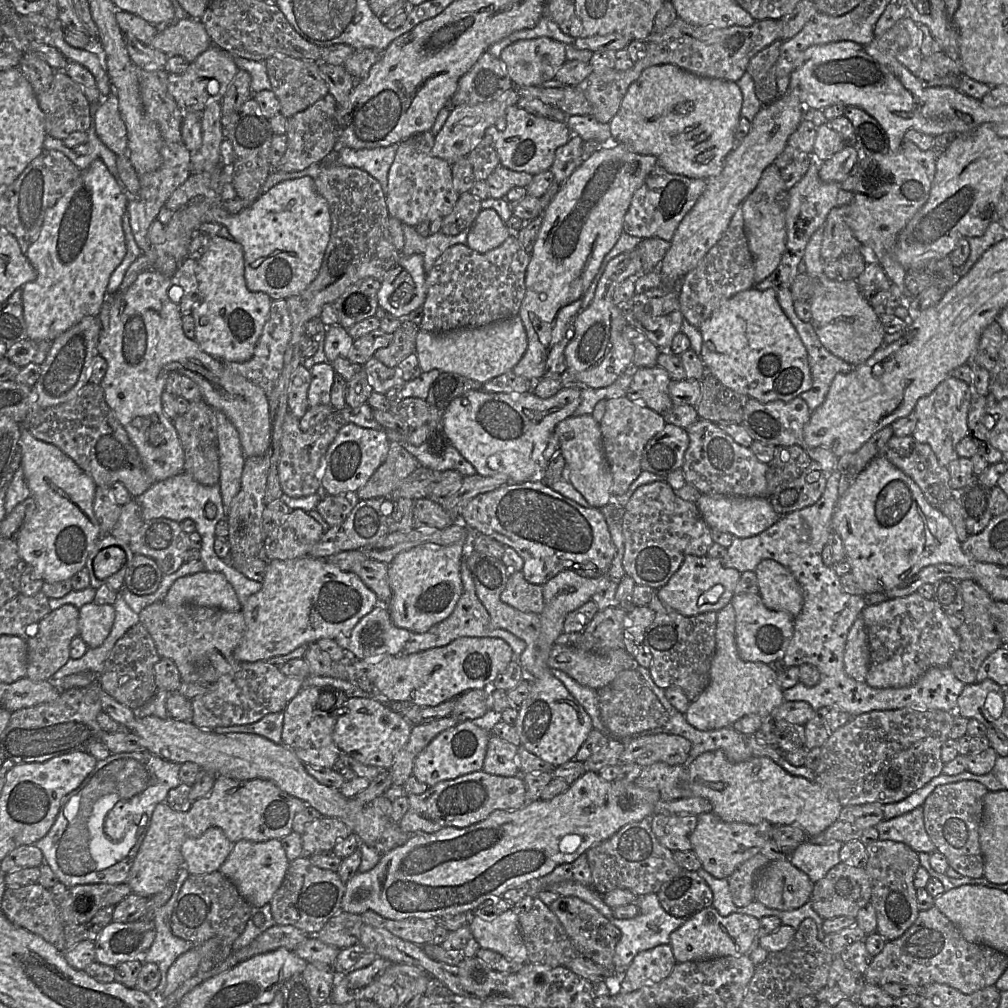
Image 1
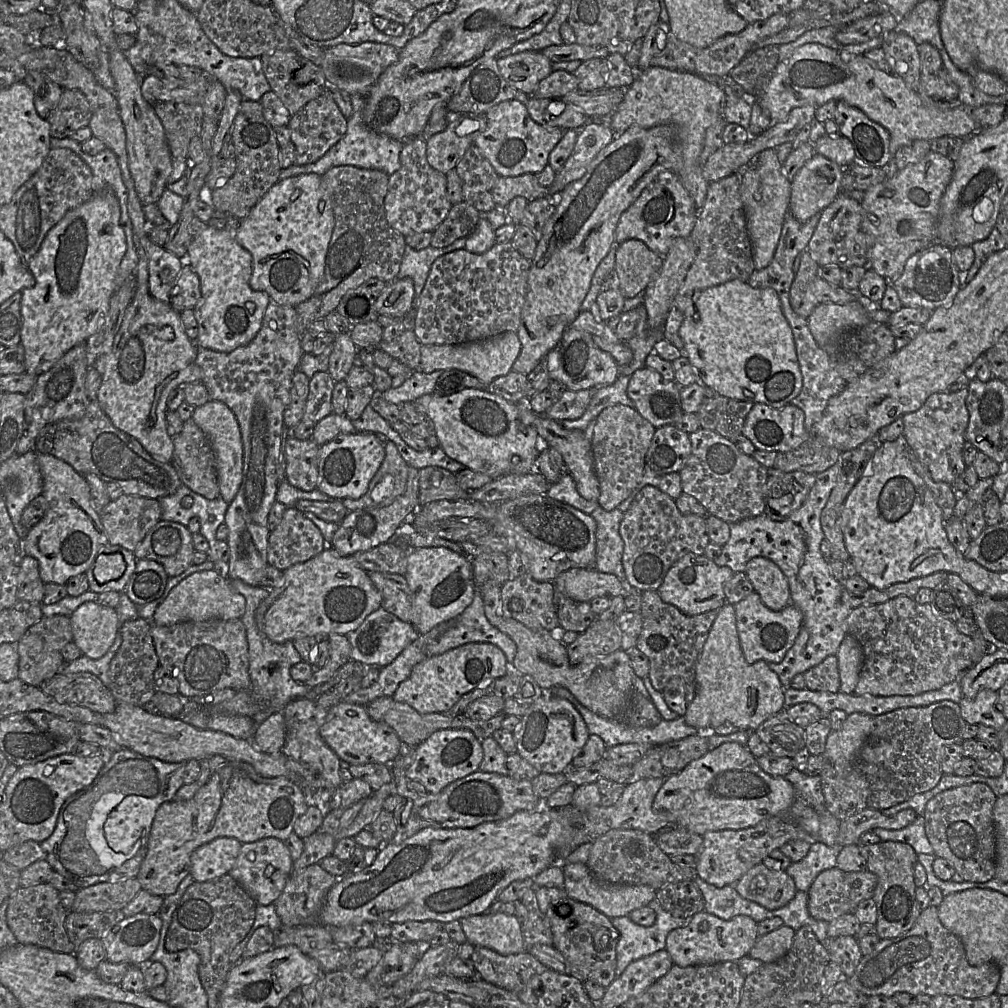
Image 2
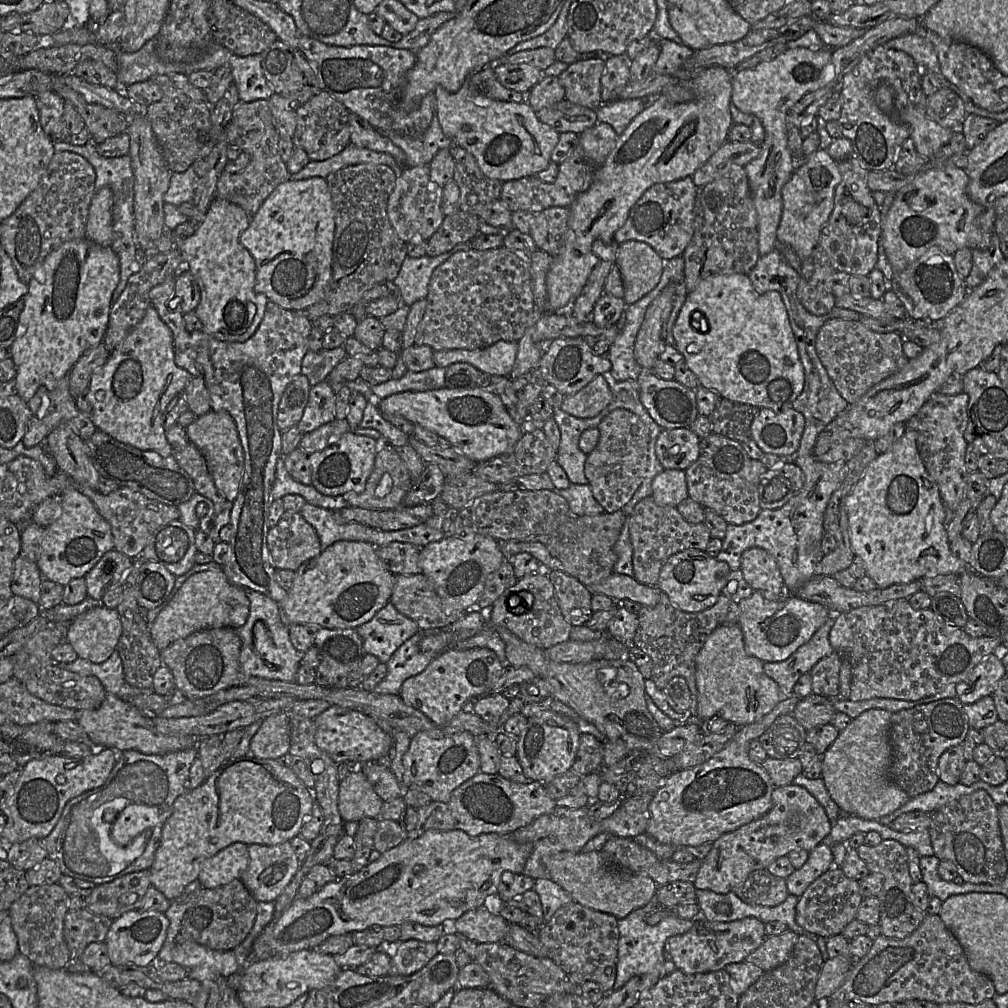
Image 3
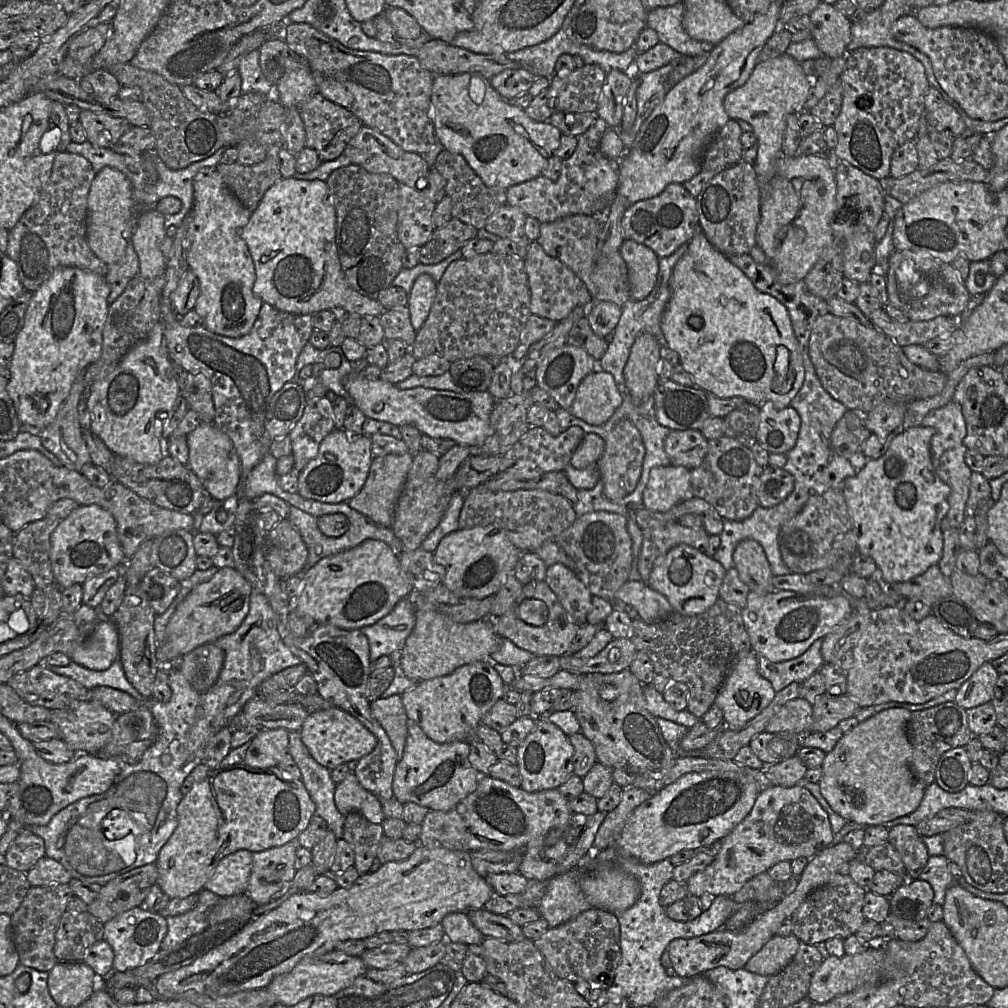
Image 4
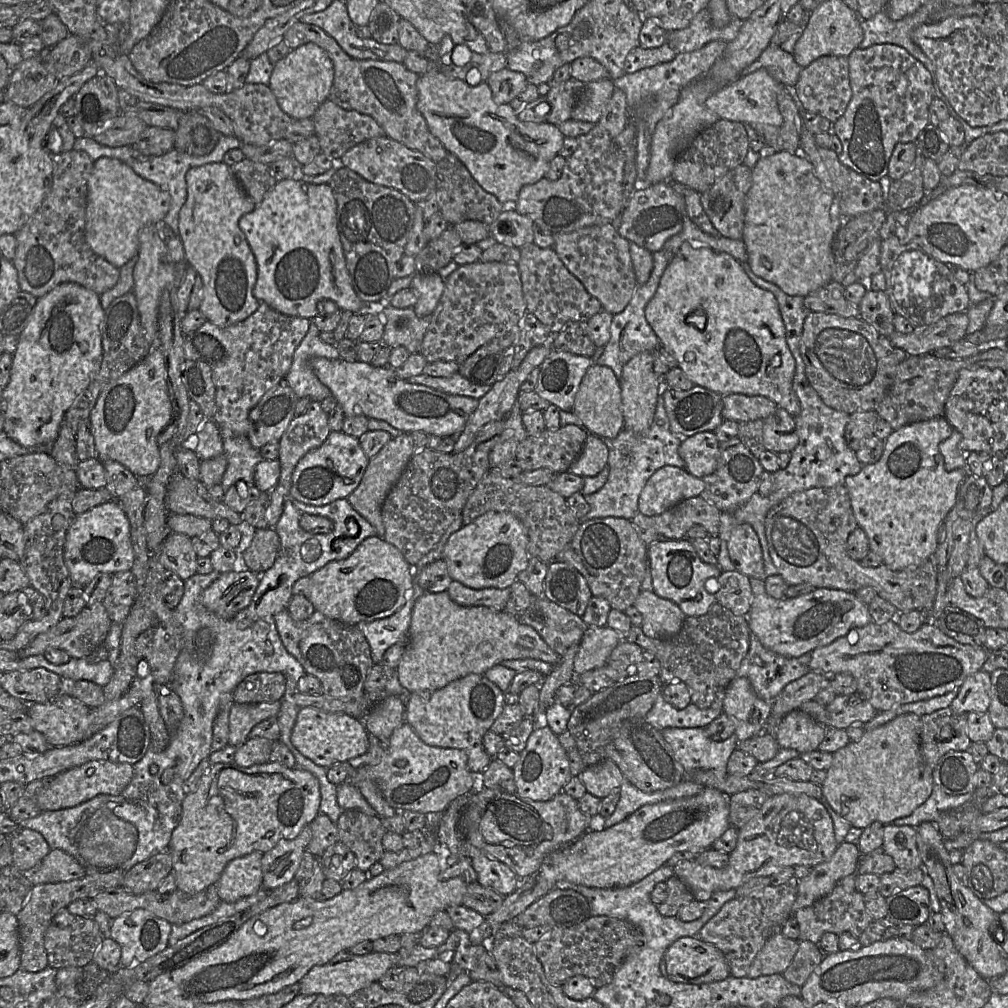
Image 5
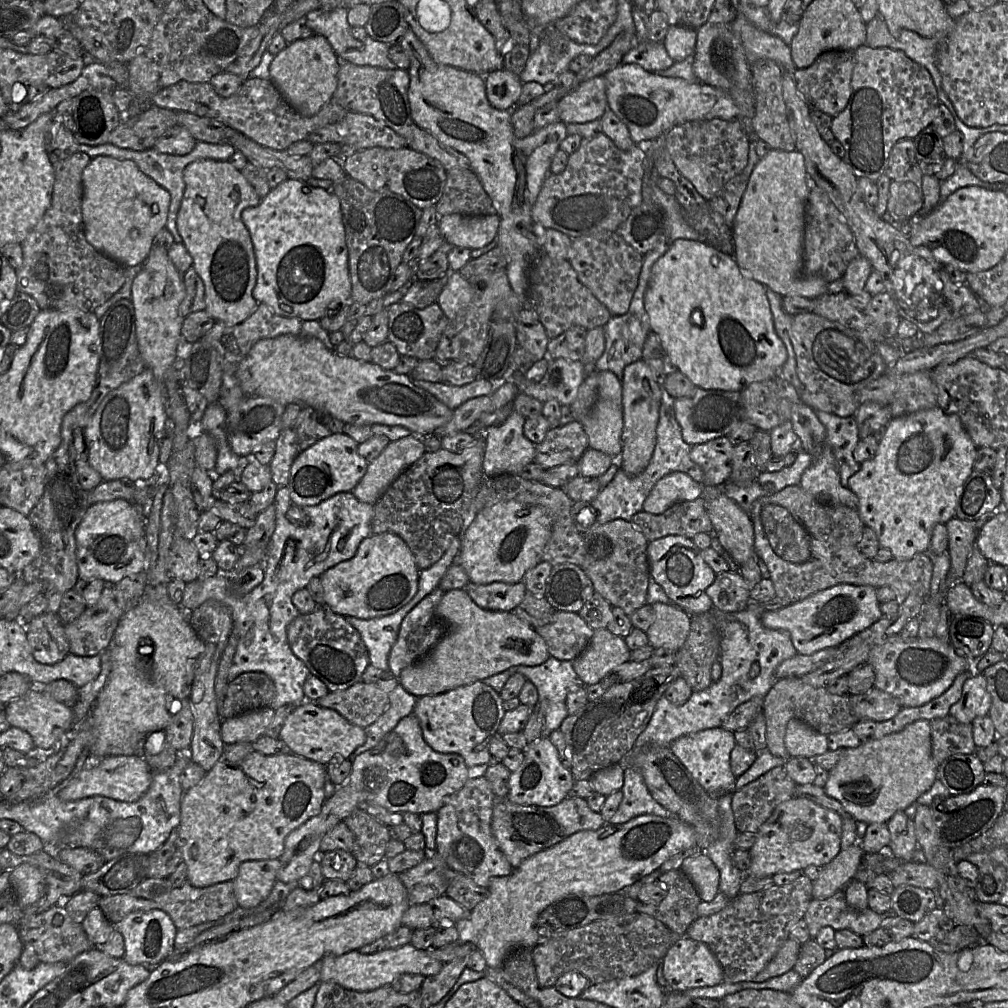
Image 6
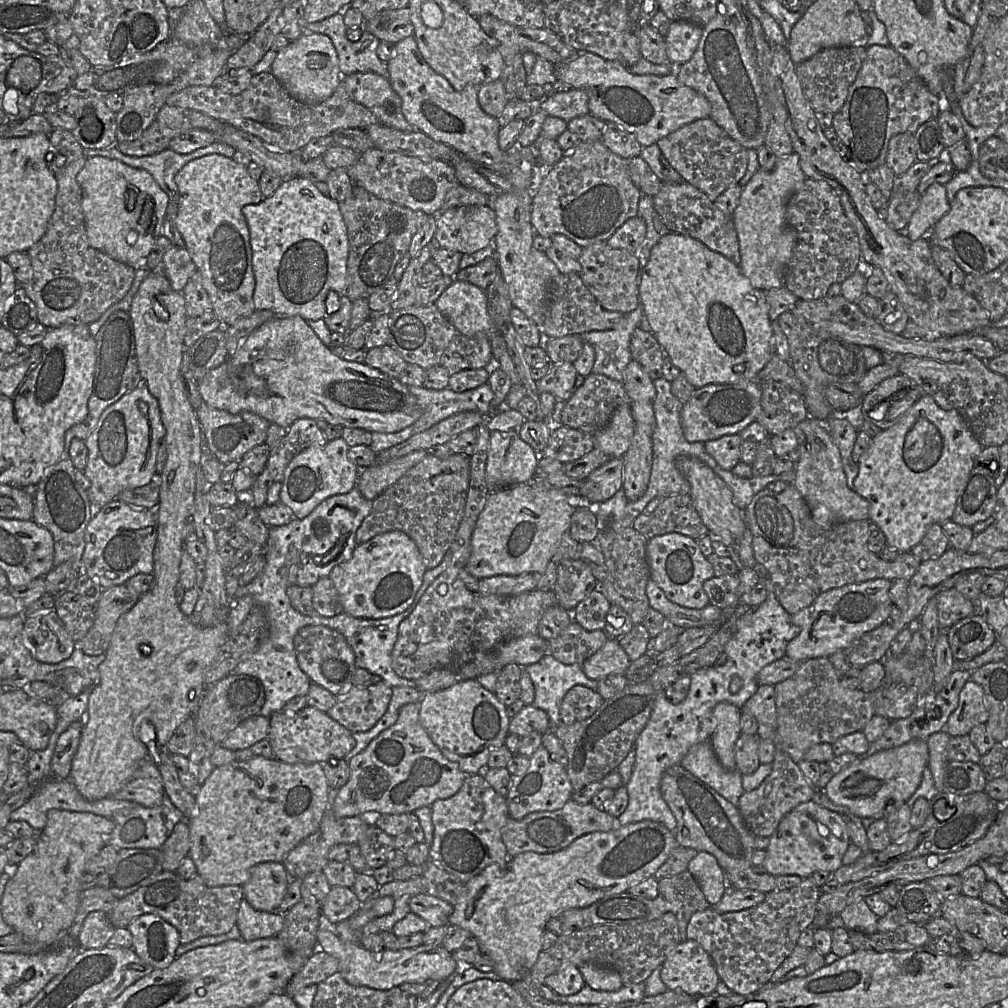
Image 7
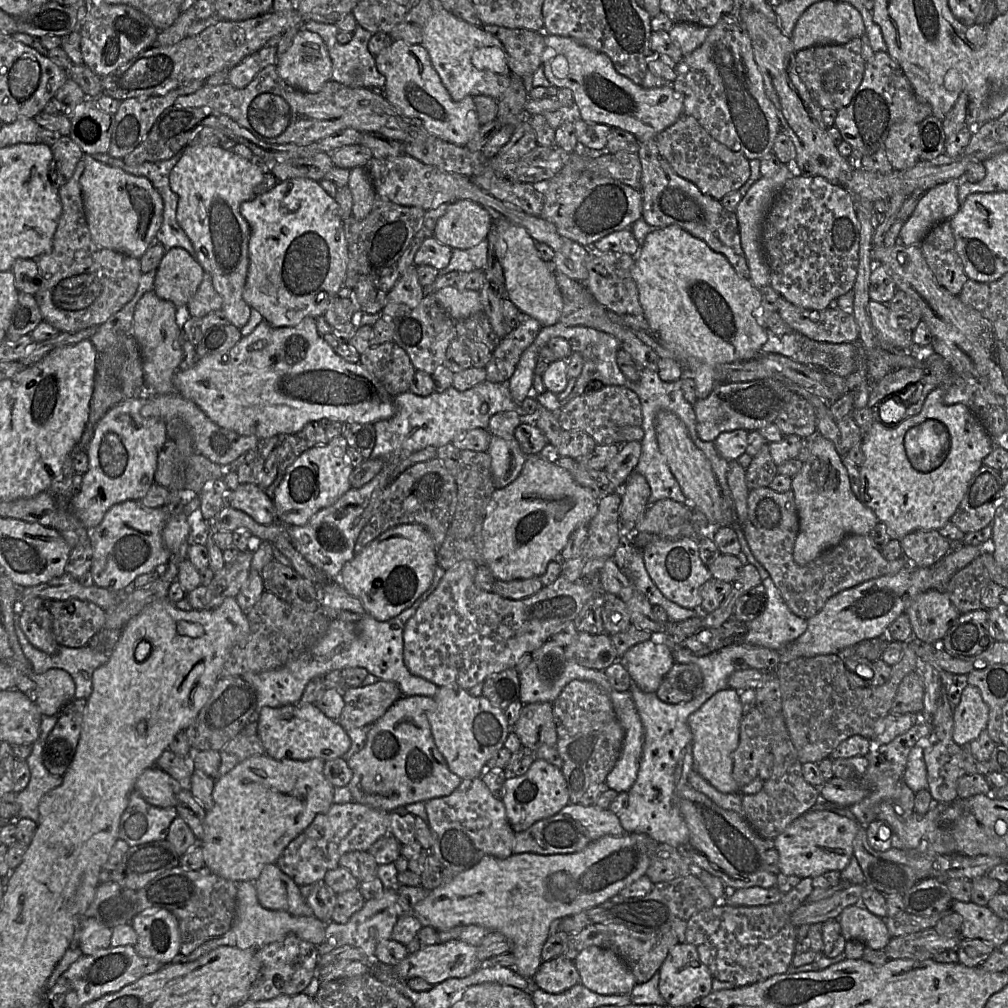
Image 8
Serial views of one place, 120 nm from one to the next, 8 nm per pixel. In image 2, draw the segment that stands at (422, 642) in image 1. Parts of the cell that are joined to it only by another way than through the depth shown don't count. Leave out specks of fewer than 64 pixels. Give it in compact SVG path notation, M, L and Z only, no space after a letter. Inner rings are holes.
M479 589L472 603L455 619L449 620L448 629L426 647L427 657L442 654L468 643L490 643L499 647L509 664L516 654L513 640L490 624L486 618Z

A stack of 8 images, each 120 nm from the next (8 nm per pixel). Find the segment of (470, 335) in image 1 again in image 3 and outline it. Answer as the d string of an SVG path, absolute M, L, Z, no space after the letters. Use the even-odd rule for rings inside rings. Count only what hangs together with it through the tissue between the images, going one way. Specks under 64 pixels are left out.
M500 340L483 349L433 351L433 356L436 367L447 368L454 363L469 363L490 377L509 377L517 351L518 342Z

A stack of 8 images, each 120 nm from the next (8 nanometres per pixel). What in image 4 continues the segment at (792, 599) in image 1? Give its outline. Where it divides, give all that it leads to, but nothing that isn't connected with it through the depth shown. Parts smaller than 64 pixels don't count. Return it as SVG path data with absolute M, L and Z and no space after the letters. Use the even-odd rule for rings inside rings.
M753 539L740 541L733 552L733 561L740 579L750 591L767 593L774 590L770 563L761 544Z

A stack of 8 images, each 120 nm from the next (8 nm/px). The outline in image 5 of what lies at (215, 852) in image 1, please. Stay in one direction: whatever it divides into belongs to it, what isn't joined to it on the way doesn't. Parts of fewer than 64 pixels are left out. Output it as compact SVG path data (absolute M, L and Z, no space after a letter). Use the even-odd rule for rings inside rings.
M252 852L231 860L224 868L219 880L215 883L222 901L235 902L250 896L262 886L261 852Z

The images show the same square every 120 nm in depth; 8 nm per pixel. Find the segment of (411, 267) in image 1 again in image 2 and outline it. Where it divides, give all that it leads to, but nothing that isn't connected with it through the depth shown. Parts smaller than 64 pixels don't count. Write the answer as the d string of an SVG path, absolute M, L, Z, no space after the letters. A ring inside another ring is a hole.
M411 278L394 279L388 282L375 303L378 315L403 318L413 307L415 297L414 282Z

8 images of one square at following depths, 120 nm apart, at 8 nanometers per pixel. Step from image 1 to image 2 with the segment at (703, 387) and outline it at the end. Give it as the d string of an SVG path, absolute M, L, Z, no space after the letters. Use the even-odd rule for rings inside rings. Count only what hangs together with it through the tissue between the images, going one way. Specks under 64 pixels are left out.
M704 384L704 398L697 411L700 426L729 440L742 434L746 417L753 402L722 396Z

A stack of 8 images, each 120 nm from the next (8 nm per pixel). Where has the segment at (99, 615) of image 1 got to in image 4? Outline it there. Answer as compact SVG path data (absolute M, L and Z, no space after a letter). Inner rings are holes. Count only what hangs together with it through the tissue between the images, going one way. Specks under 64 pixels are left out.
M101 619L89 638L78 645L71 661L95 671L108 669L119 660L119 634L112 619Z

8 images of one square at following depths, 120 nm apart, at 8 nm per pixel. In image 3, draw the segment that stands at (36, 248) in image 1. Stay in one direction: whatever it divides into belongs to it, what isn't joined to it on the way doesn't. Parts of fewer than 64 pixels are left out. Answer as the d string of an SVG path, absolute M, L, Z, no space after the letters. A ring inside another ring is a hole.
M86 237L67 241L52 250L28 284L24 308L19 317L18 335L9 348L17 373L16 393L28 402L40 386L53 390L59 380L69 374L80 356L99 345L108 327L112 294L120 280L120 264L111 247L102 247Z

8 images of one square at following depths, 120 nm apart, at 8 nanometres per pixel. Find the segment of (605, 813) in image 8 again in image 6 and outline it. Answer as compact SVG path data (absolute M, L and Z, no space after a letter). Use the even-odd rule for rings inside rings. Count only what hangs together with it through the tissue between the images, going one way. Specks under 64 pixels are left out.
M496 796L491 822L492 833L499 848L515 869L532 855L547 849L582 830L598 830L606 824L600 812L594 812L587 800L567 797L555 806L532 806L512 803L507 797Z

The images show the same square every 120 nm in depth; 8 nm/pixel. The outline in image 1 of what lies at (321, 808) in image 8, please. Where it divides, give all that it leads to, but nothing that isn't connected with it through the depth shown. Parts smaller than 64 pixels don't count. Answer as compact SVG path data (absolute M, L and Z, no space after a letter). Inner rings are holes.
M216 776L209 793L195 800L186 812L177 812L166 802L156 805L126 883L133 894L149 898L176 881L179 871L184 867L181 847L187 838L199 837L210 827L217 827L233 843L240 840L280 840L293 831L294 816L303 810L305 805L302 800L282 791L269 780L235 780Z

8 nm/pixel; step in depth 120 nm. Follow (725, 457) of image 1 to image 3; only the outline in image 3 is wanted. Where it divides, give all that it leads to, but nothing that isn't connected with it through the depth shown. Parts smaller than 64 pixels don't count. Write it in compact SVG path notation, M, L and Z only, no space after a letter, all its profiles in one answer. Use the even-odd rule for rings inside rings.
M711 432L699 441L698 459L685 470L688 497L713 510L728 524L743 525L757 518L760 478L767 468L751 459L741 443Z

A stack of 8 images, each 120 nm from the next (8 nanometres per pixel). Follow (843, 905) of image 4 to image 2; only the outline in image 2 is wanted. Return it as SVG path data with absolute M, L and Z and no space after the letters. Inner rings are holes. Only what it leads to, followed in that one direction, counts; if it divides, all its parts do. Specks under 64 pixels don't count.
M837 867L820 872L807 894L808 912L816 920L829 923L851 912L845 872Z

